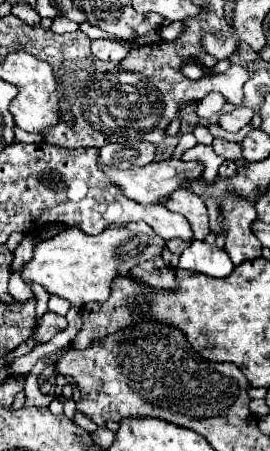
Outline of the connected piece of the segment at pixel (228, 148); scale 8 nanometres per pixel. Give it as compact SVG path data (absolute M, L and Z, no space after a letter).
M215 137L215 139L213 139L213 149L215 149L217 155L223 155L223 157L227 157L227 159L231 159L231 161L243 157L241 145L239 145L239 143L233 143L233 141L227 141L227 139L223 139L223 137Z

